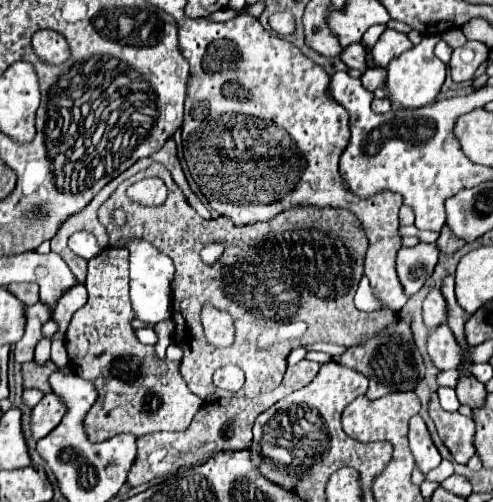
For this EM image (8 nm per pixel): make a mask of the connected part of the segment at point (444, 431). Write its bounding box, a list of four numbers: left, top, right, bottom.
[429,394,475,464]

